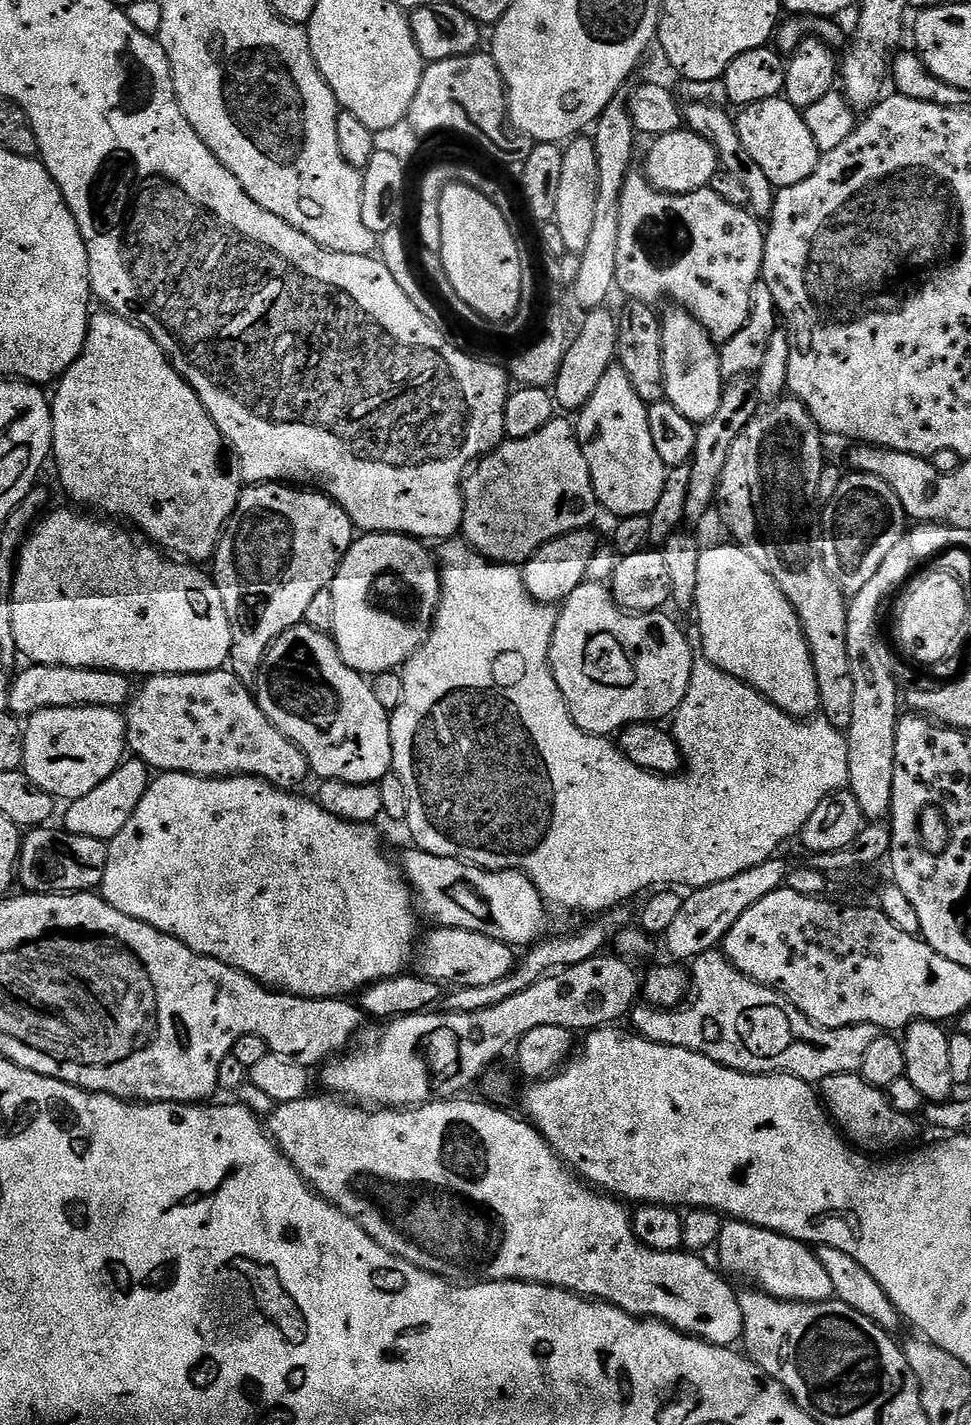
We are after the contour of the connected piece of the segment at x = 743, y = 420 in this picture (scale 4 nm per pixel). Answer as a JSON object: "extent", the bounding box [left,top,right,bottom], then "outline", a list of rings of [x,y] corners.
{"extent":[685,378,762,521],"outline":[[[736,378],[725,387],[722,402],[718,406],[718,414],[710,418],[696,430],[696,445],[690,461],[690,490],[686,494],[685,521],[700,520],[709,511],[713,511],[716,502],[716,491],[722,478],[722,470],[726,470],[726,458],[730,454],[730,446],[742,434],[757,412],[761,411],[762,403],[755,379]]]}

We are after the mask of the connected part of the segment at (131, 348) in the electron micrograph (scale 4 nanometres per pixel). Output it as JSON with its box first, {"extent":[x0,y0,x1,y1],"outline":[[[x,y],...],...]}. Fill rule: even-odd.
{"extent":[50,310,242,562],"outline":[[[107,310],[99,311],[91,313],[82,354],[64,371],[64,375],[55,385],[55,388],[57,387],[56,393],[51,393],[50,396],[52,405],[51,459],[54,464],[56,460],[56,472],[60,475],[60,484],[64,487],[65,494],[73,500],[73,502],[71,501],[73,505],[89,504],[92,508],[101,508],[102,511],[109,512],[109,514],[104,513],[109,517],[119,518],[121,521],[129,520],[129,522],[124,522],[143,533],[147,539],[163,549],[165,553],[175,554],[188,562],[211,561],[215,557],[220,537],[224,535],[224,529],[228,527],[228,520],[234,514],[236,503],[242,491],[242,481],[239,475],[227,476],[224,473],[224,464],[220,461],[220,451],[225,451],[226,441],[221,436],[216,423],[210,418],[206,406],[202,406],[196,391],[185,382],[182,374],[178,374],[176,367],[168,359],[168,353],[162,350],[162,346],[158,346],[158,342],[154,342],[151,334],[132,320],[116,316]]]}

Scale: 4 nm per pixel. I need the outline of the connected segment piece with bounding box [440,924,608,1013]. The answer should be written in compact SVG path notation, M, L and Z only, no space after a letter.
M594 924L582 931L580 934L572 936L558 936L556 938L543 939L534 944L527 952L524 959L513 969L513 973L500 982L484 987L459 988L448 993L441 999L441 1009L445 1012L472 1013L480 1009L497 1005L498 1002L505 1001L506 998L513 997L514 994L528 989L534 982L541 980L549 972L569 968L572 965L580 965L589 958L599 955L605 948L604 944L608 940L608 930L602 924Z

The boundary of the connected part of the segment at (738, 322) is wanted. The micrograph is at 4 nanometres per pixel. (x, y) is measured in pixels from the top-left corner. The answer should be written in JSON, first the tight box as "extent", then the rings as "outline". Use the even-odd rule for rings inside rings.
{"extent":[615,170,766,342],"outline":[[[636,170],[629,171],[628,177],[624,182],[620,209],[618,210],[618,258],[616,259],[615,287],[619,291],[621,288],[628,295],[628,298],[632,300],[657,302],[656,300],[660,299],[672,299],[668,301],[671,301],[673,305],[685,308],[710,333],[713,340],[717,342],[729,340],[734,338],[734,334],[738,334],[738,330],[742,330],[742,326],[746,326],[746,322],[752,313],[752,291],[756,284],[761,283],[764,270],[765,235],[766,232],[762,227],[761,221],[751,211],[738,206],[730,206],[730,202],[722,202],[722,198],[718,198],[718,194],[713,192],[711,187],[700,188],[696,192],[687,192],[686,194],[659,192],[658,189],[652,187],[647,176]]]}

